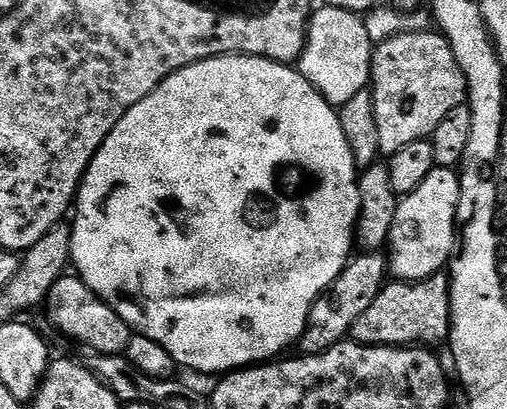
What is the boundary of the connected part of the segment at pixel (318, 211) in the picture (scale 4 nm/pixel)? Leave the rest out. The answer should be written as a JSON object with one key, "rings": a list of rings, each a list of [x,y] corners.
{"rings":[[[211,56],[208,60],[198,60],[196,64],[185,66],[173,73],[169,78],[165,78],[165,82],[161,82],[157,86],[157,90],[153,90],[148,96],[141,98],[141,102],[137,102],[124,114],[121,122],[117,122],[117,126],[113,126],[109,138],[105,138],[105,142],[95,151],[93,162],[87,168],[86,174],[83,175],[83,181],[79,183],[79,190],[73,205],[75,220],[70,221],[71,264],[79,279],[85,281],[94,292],[99,293],[102,300],[129,325],[132,333],[148,336],[153,338],[153,342],[165,346],[165,350],[169,350],[169,354],[173,354],[176,365],[180,369],[192,368],[195,372],[226,374],[264,362],[274,361],[286,353],[283,352],[286,348],[294,349],[298,345],[299,339],[303,336],[303,331],[307,328],[307,316],[311,312],[312,306],[330,288],[333,281],[347,269],[348,263],[352,259],[353,251],[351,252],[351,247],[354,249],[357,244],[355,225],[359,222],[360,206],[359,172],[355,167],[353,150],[349,150],[349,142],[345,142],[345,130],[341,130],[338,111],[331,106],[326,98],[290,64],[278,64],[275,60],[266,60],[260,56]]]}

